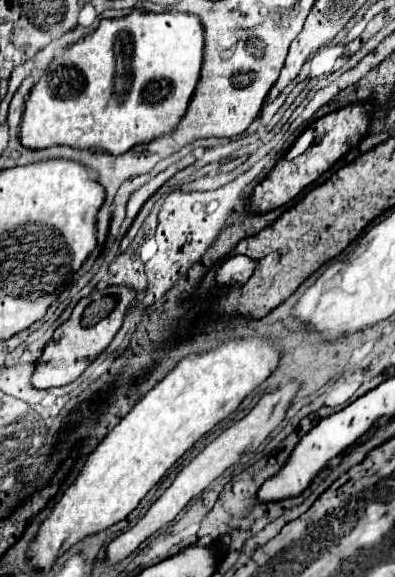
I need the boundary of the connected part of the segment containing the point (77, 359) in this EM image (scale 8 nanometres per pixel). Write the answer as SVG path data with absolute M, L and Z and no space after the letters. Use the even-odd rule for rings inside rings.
M108 286L104 290L94 290L90 296L82 298L76 304L76 308L72 310L70 318L56 328L52 340L44 346L44 352L38 358L36 366L34 366L34 374L32 374L32 382L30 384L34 384L34 388L38 388L38 390L46 390L46 388L64 386L64 384L70 384L72 380L76 380L92 364L92 360L112 342L112 338L116 336L116 332L122 326L122 320L124 320L128 304L134 298L136 298L136 292L132 288L128 288L128 286ZM96 304L104 304L102 320L96 322L94 326L84 326L82 324L84 312L90 306L98 310Z

